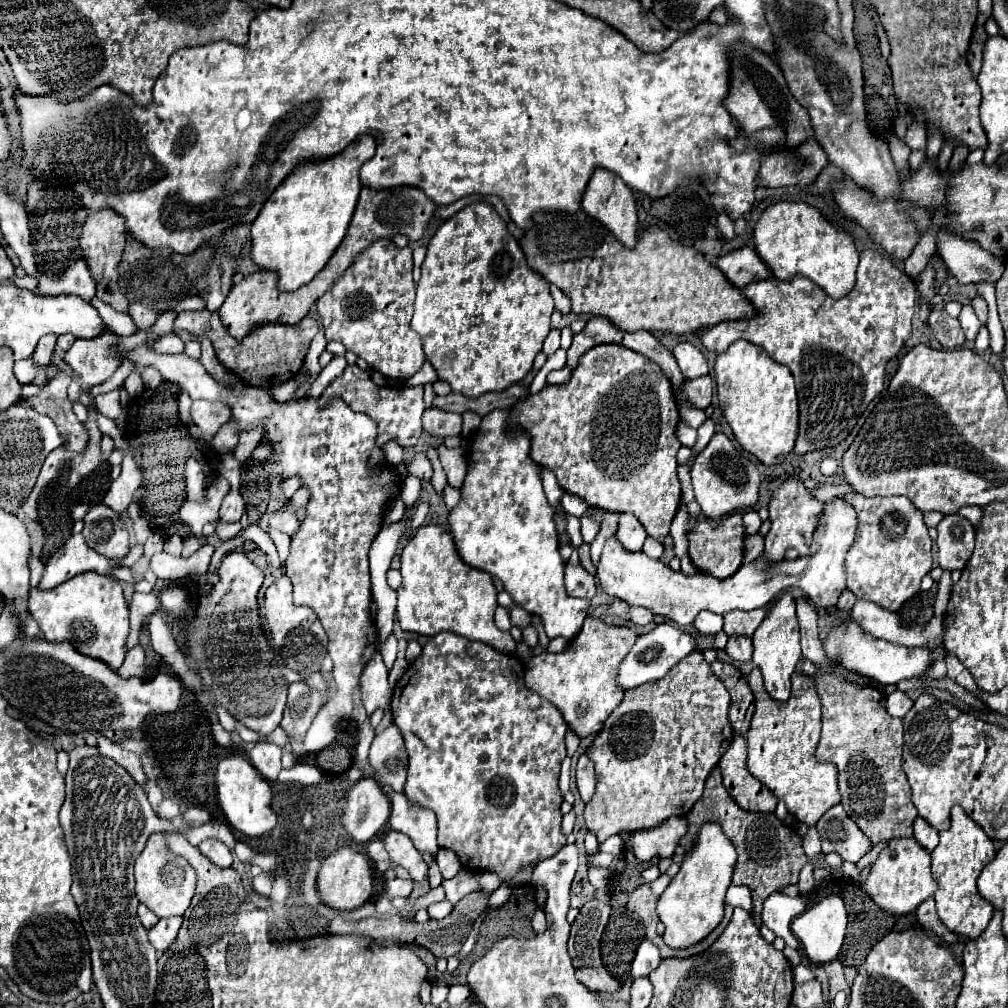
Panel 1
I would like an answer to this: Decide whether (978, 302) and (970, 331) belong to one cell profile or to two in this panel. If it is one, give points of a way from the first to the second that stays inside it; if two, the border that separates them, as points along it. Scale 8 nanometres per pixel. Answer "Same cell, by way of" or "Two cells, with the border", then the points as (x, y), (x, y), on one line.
Two cells, with the border (971, 304), (982, 325)

